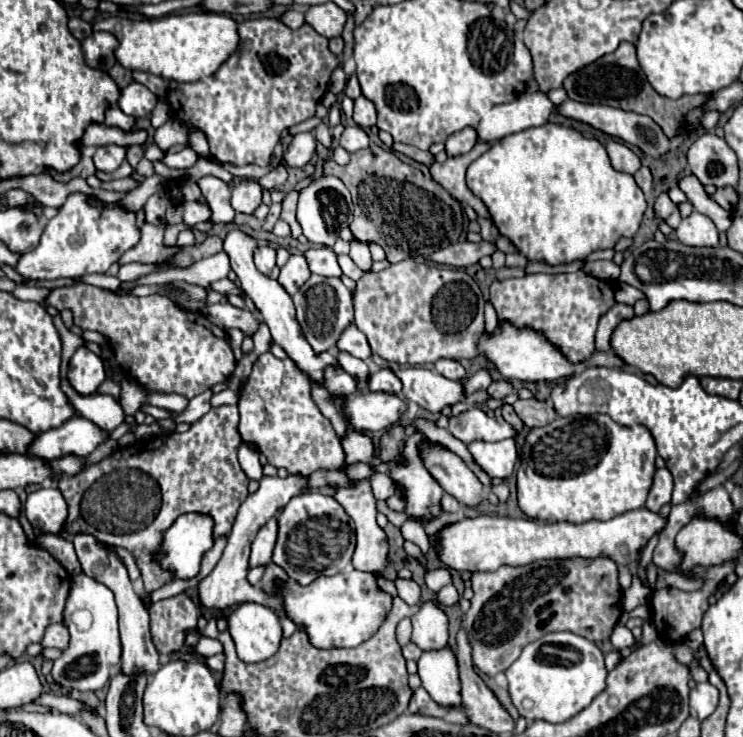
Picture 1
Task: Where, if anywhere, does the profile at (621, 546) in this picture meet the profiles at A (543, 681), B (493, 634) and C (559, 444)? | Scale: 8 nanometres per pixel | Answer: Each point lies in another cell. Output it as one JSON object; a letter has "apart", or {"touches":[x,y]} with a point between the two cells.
{"A":"apart","B":{"touches":[549,558]},"C":{"touches":[587,520]}}

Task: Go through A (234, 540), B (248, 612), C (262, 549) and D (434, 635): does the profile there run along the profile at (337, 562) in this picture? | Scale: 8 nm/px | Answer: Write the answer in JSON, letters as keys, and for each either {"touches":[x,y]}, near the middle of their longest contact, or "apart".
{"A":{"touches":[288,501]},"B":"apart","C":{"touches":[275,540]},"D":"apart"}

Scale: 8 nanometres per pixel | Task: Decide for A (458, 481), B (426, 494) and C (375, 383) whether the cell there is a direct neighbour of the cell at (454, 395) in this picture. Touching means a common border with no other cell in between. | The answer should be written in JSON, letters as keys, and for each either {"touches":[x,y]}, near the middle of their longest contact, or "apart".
{"A":"apart","B":"apart","C":{"touches":[398,378]}}

